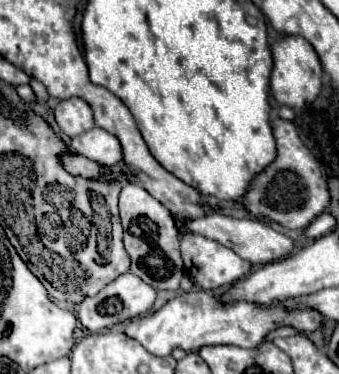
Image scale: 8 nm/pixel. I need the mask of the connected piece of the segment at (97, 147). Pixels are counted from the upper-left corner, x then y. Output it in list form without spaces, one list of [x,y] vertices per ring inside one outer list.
[[[93,127],[93,129],[73,137],[71,143],[79,155],[83,155],[91,161],[97,161],[101,165],[115,165],[123,159],[121,145],[119,145],[117,137],[107,133],[101,127]]]

